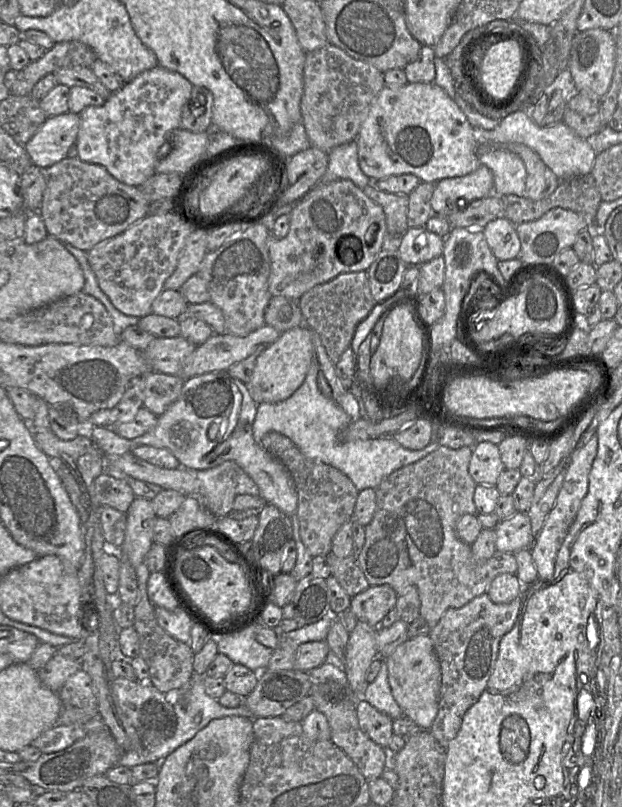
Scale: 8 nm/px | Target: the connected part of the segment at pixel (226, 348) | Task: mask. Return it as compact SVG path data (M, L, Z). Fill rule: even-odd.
M267 324L244 337L213 334L186 357L179 377L186 380L205 373L226 372L231 365L275 342L280 334Z

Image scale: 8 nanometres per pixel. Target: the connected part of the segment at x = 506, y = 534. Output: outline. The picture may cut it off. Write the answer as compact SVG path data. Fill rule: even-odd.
M518 512L496 526L496 550L513 553L521 549L530 549L535 541L531 522L526 512Z

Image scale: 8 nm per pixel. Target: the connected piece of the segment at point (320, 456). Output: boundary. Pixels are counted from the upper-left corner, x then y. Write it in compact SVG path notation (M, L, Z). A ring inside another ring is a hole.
M311 362L304 382L288 399L257 405L252 427L253 438L260 444L263 436L272 431L288 437L307 458L331 465L344 473L359 492L366 488L375 489L392 472L419 461L440 447L437 441L431 441L422 450L409 450L401 446L394 437L341 442L339 432L352 420L361 418L359 404L349 390L346 391L346 403L350 415L322 394L317 383L317 366Z

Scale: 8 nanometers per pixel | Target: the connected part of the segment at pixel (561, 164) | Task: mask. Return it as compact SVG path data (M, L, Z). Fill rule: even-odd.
M516 111L499 121L493 130L476 130L479 144L521 143L533 149L560 179L591 173L597 153L591 140L581 138L563 121L550 126L539 126L524 111Z

